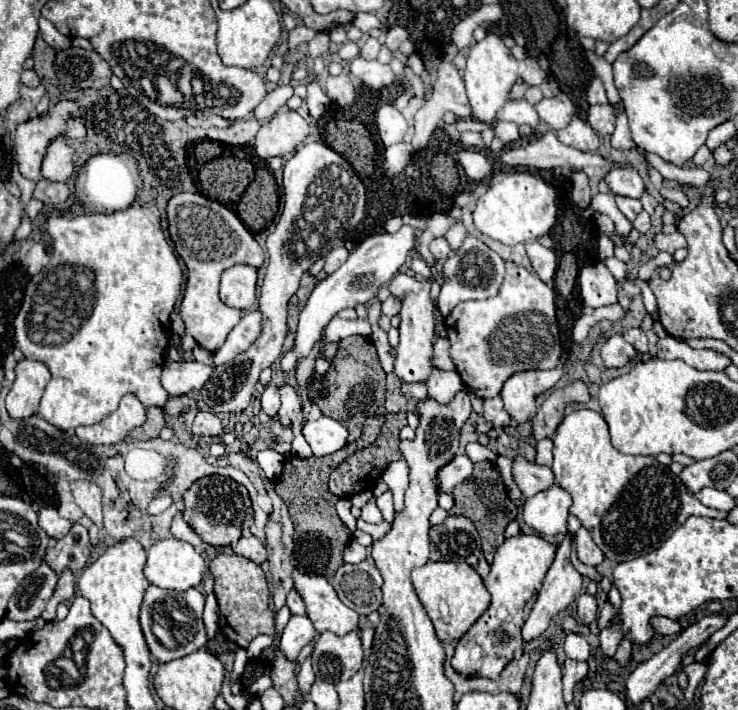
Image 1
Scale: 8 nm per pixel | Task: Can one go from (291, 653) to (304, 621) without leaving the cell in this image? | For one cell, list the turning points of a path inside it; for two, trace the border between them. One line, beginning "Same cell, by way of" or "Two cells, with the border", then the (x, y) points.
Same cell, by way of (289, 643)

